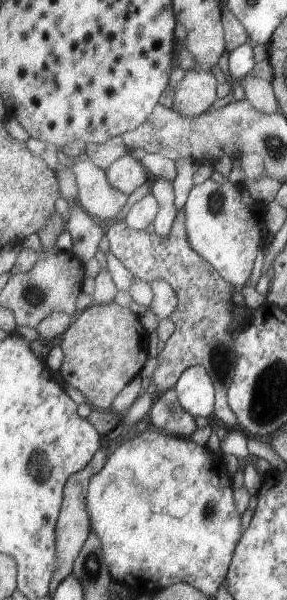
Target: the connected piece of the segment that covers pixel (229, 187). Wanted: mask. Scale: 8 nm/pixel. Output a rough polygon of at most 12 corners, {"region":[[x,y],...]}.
{"region":[[210,178],[183,207],[192,246],[245,285],[270,233],[241,184]]}

